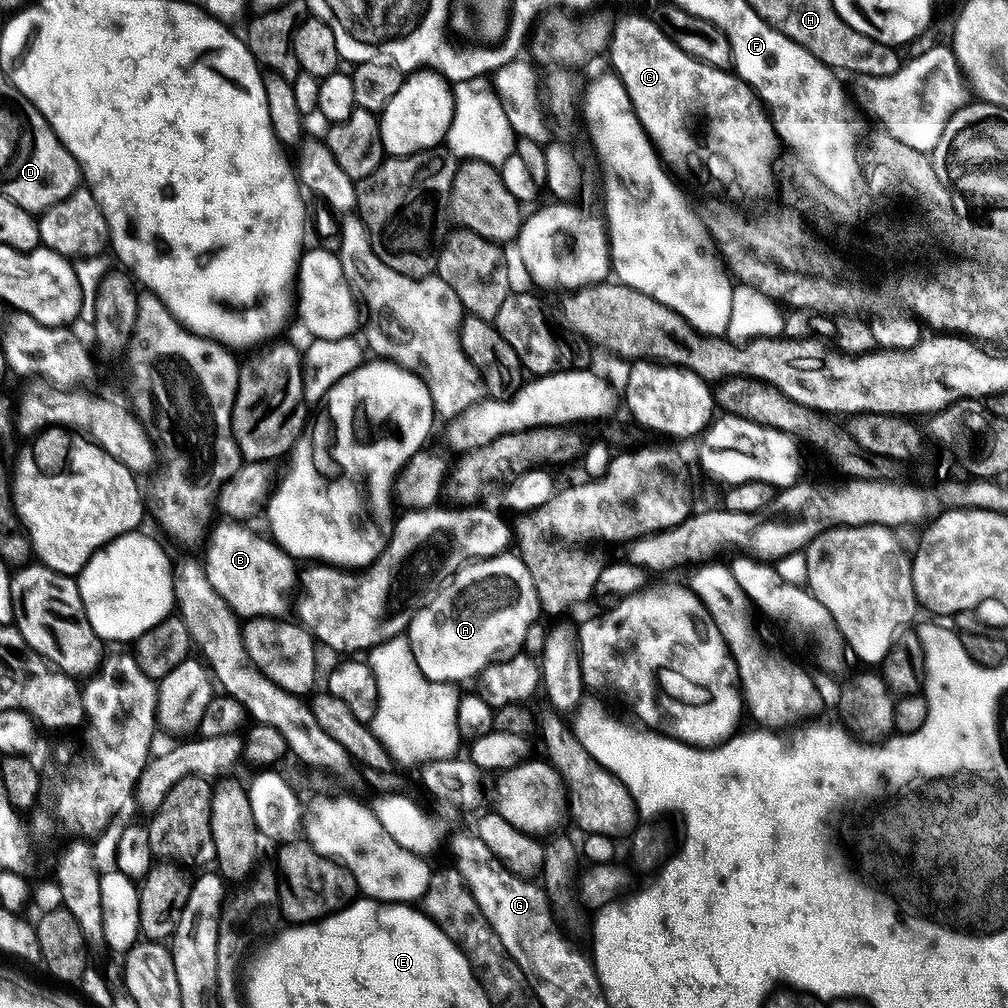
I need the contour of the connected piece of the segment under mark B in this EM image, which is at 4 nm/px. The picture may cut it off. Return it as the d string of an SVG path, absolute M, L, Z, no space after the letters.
M229 518L223 522L225 524L217 532L215 529L207 537L203 549L202 563L206 578L210 578L210 586L218 590L226 606L241 618L283 617L283 612L290 608L288 595L291 592L293 595L298 584L298 568L295 568L293 557L276 545L275 540L251 532L243 523Z

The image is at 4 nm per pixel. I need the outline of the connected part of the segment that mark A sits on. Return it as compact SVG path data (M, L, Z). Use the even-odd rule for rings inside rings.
M511 551L501 552L499 556L491 556L485 560L474 560L470 564L464 565L452 575L451 580L440 589L439 592L433 595L431 602L422 610L418 610L418 614L410 622L408 631L406 633L412 653L414 654L414 662L418 662L418 670L422 670L422 674L426 674L426 678L430 678L434 682L446 682L447 684L453 682L461 682L460 680L468 680L479 677L480 673L484 671L484 667L503 657L505 654L511 653L524 639L528 636L528 631L532 628L532 623L536 619L541 619L542 613L540 610L540 599L538 598L538 590L534 586L534 578L530 574L528 565L524 562L523 555L515 554L512 556Z

